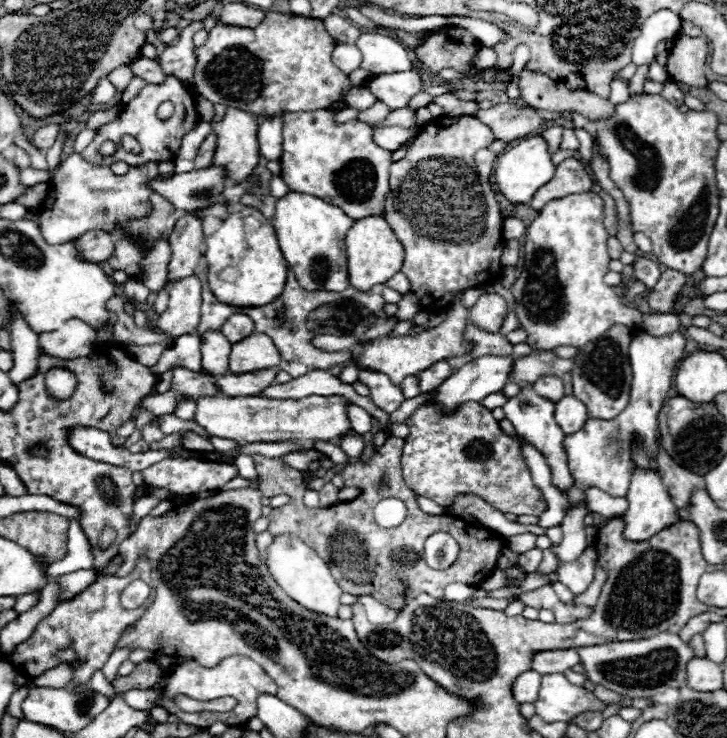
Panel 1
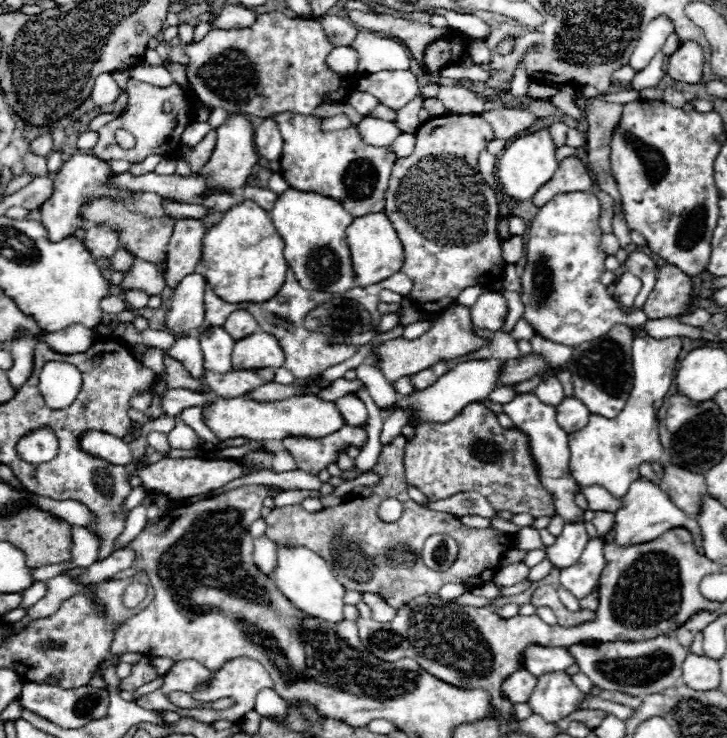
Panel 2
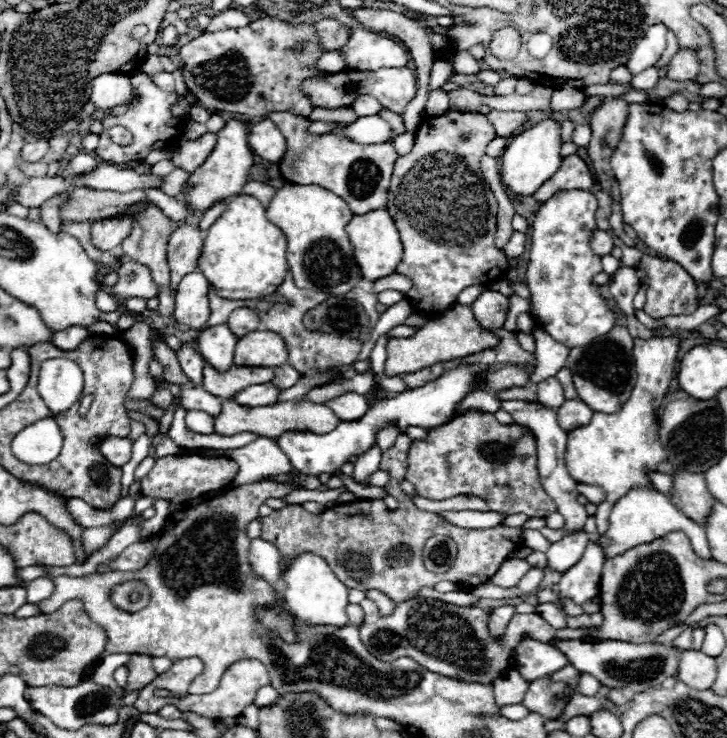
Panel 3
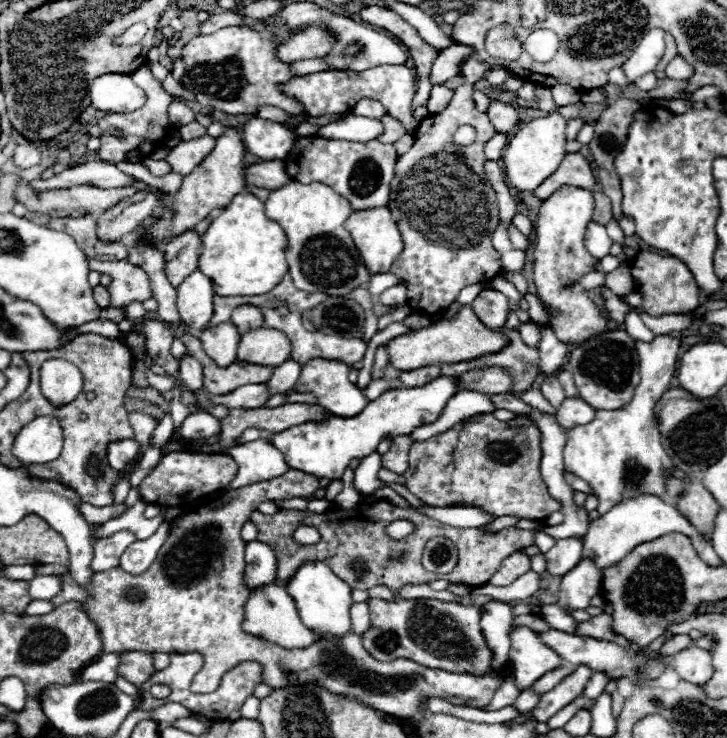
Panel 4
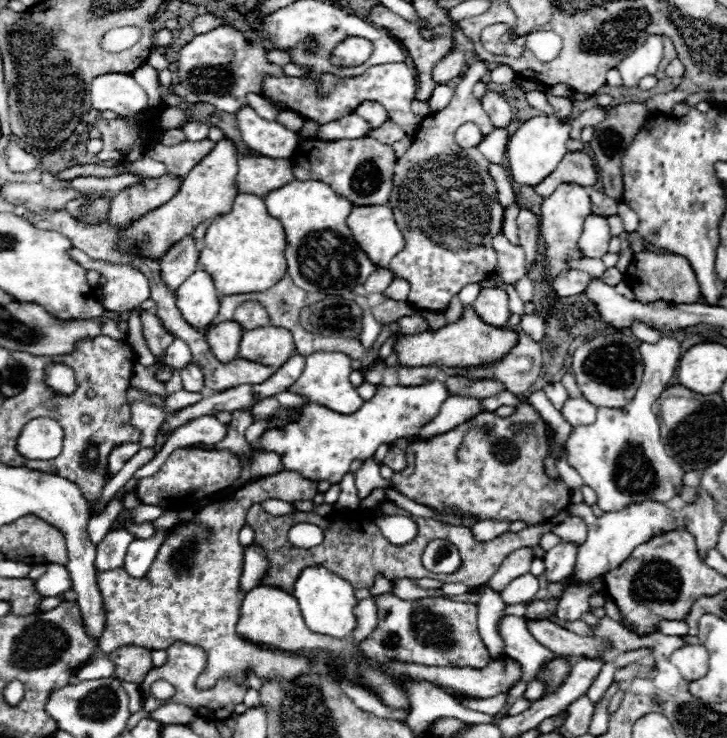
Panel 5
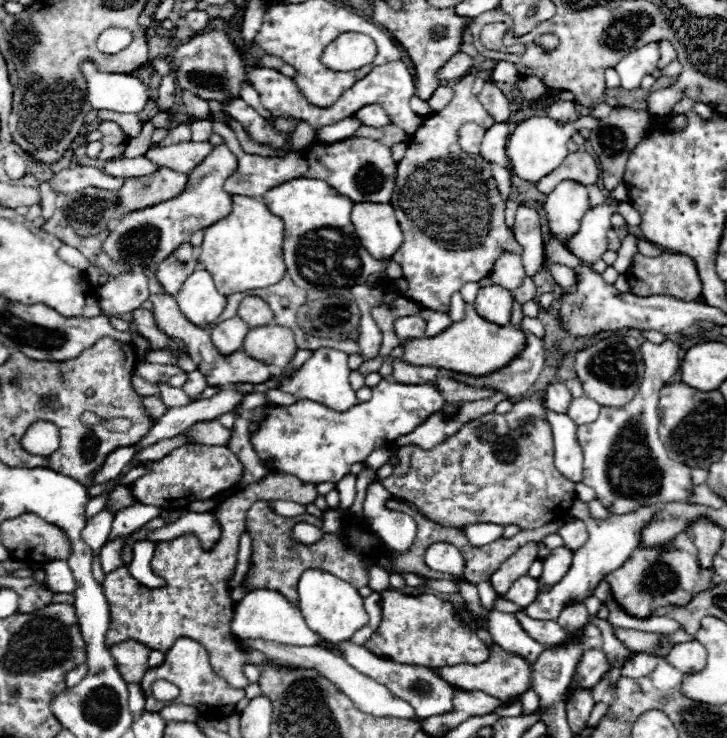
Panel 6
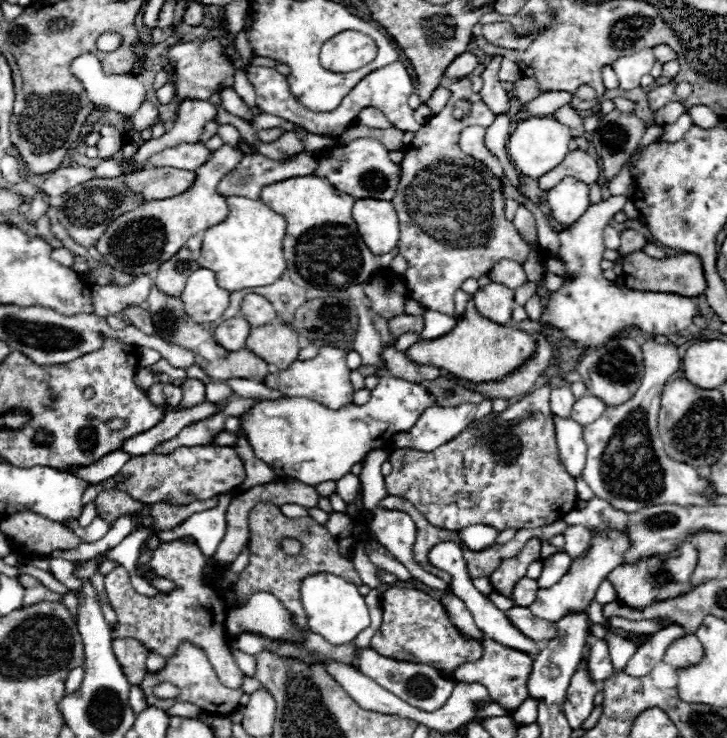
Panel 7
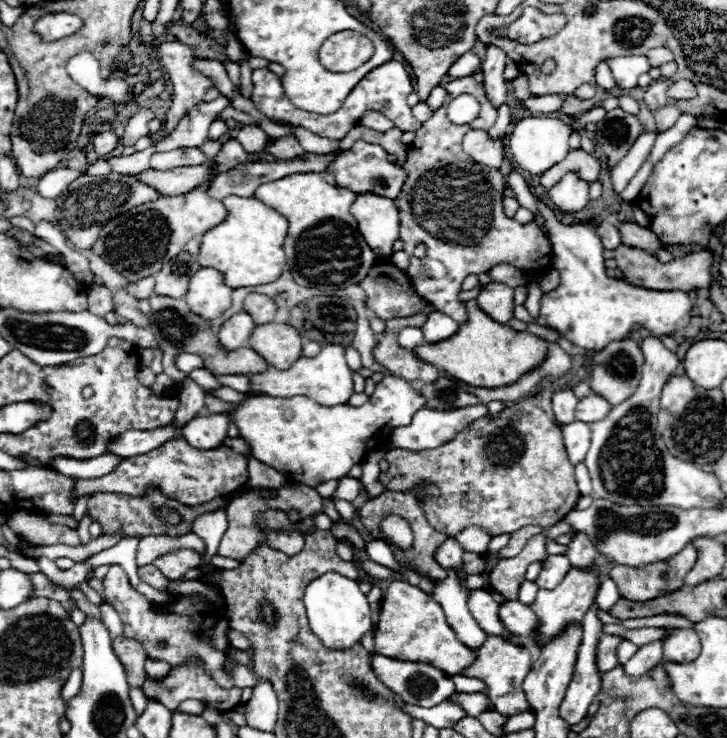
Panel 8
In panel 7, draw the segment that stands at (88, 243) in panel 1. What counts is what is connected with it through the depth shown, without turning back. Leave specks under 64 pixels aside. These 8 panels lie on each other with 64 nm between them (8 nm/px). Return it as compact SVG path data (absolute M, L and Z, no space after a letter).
M148 168L144 172L128 174L124 178L124 184L132 194L142 194L146 200L162 200L178 196L184 190L188 190L194 178L196 178L194 170Z

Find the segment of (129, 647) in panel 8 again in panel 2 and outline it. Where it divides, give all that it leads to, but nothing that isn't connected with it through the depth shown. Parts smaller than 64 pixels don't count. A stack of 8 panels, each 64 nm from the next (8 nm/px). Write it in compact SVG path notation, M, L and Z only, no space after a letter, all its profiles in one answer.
M138 662L138 664L132 666L132 674L120 682L118 690L136 690L142 684L152 682L154 678L158 678L156 668L152 664L148 664L148 662Z

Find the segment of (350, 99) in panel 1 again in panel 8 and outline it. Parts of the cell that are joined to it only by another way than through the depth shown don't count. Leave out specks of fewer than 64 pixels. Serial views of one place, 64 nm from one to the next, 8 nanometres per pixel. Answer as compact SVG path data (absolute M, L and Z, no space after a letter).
M366 112L362 116L362 126L364 128L372 128L376 132L386 132L386 130L394 128L394 124L384 114L380 114L380 112Z

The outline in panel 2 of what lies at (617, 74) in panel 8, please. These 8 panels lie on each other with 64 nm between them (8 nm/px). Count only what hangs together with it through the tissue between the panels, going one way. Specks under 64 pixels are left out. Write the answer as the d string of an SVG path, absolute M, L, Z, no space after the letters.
M668 16L654 18L640 34L640 40L636 40L630 66L638 72L650 64L650 60L656 56L658 50L662 50L666 38L674 32L674 24Z

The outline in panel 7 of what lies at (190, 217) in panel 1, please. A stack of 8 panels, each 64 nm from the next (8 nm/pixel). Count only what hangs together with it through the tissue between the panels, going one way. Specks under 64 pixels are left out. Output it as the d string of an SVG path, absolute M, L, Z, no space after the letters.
M182 248L168 262L160 264L160 268L154 276L154 284L160 288L160 292L168 292L170 296L180 296L186 286L188 276L192 272L196 272L196 268L200 268L200 266L198 266L194 254L188 248Z

